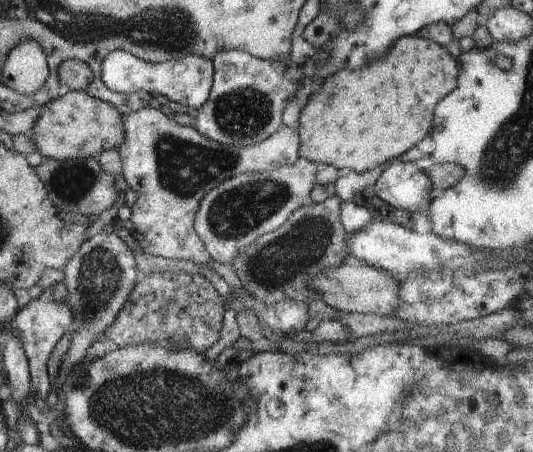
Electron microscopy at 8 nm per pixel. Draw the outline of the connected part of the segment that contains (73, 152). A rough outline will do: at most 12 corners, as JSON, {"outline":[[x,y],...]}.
{"outline":[[86,91],[41,107],[30,132],[45,159],[123,144],[118,110]]}

